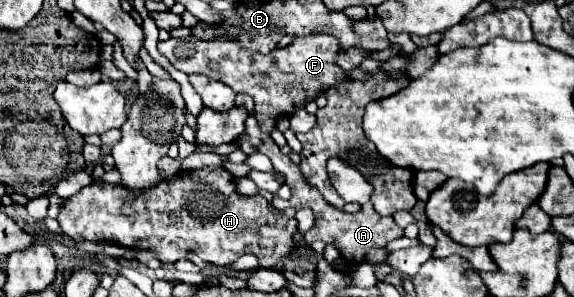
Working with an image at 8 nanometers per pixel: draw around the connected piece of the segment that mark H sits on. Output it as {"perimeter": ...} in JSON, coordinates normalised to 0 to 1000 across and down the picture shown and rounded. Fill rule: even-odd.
{"perimeter":[[[355,562],[341,576],[317,576],[293,609],[279,609],[258,650],[240,657],[233,677],[223,670],[223,650],[209,623],[192,616],[160,616],[143,630],[132,657],[118,663],[105,697],[101,751],[108,785],[129,811],[199,811],[230,838],[265,838],[282,886],[303,886],[324,865],[324,845],[341,845],[355,879],[369,892],[404,892],[425,852],[443,852],[453,872],[456,899],[477,899],[495,859],[512,838],[509,791],[516,771],[516,737],[477,724],[467,704],[467,677],[456,657],[422,663],[408,643],[404,589],[390,562]],[[383,616],[397,616],[397,657],[383,643]]]}

